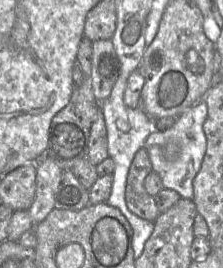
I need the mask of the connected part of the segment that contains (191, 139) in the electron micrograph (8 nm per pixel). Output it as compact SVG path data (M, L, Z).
M200 100L184 111L176 123L165 131L153 130L145 140L152 169L162 181L164 188L175 190L181 198L193 200L193 179L199 172L206 152L207 140L203 124L207 117L207 104Z

